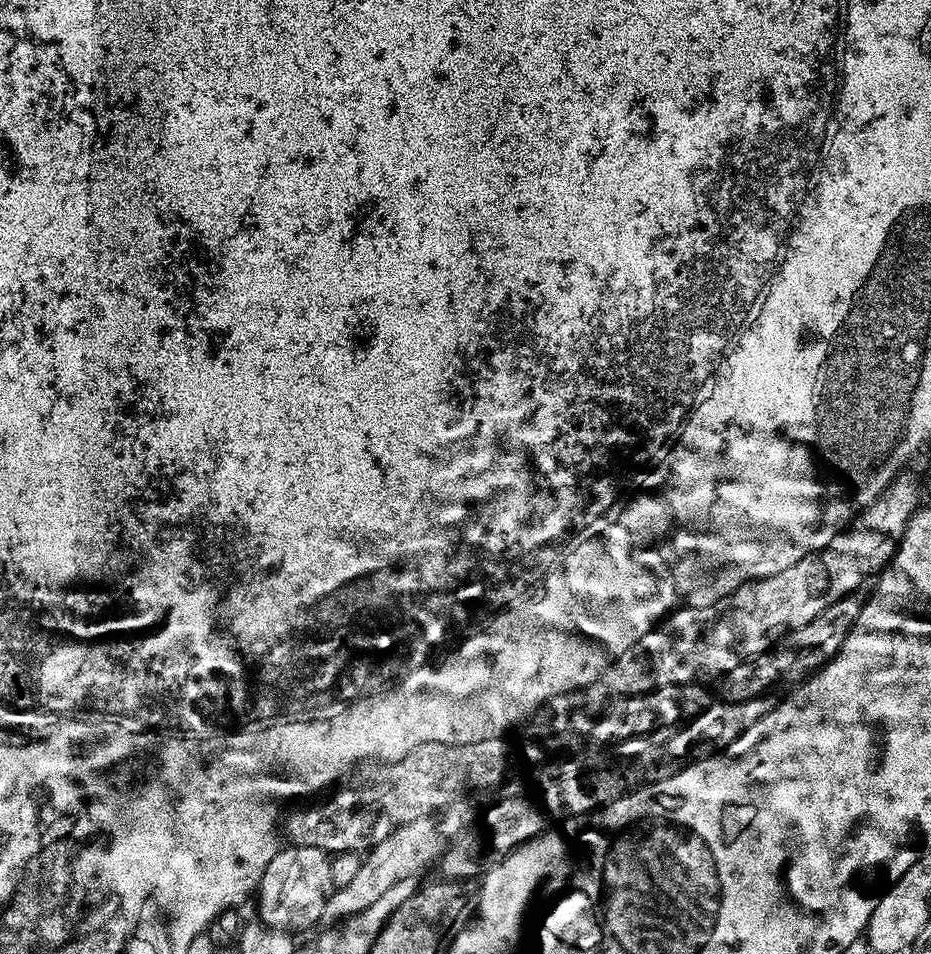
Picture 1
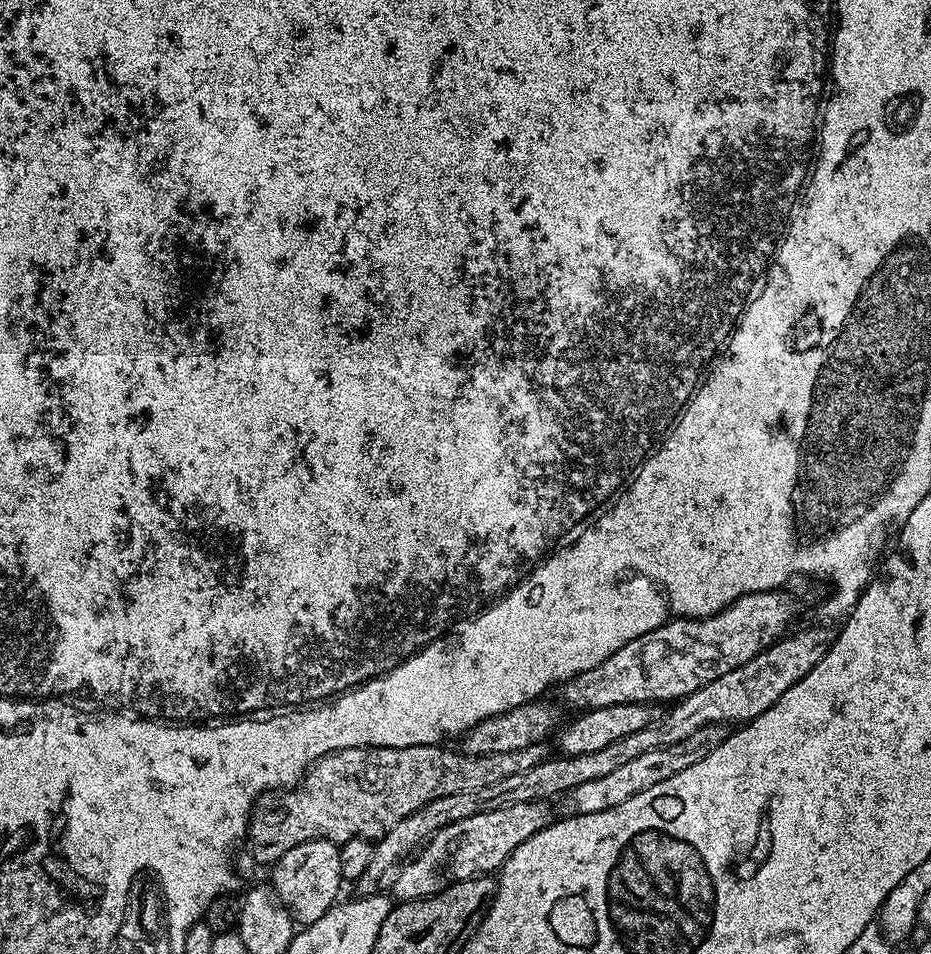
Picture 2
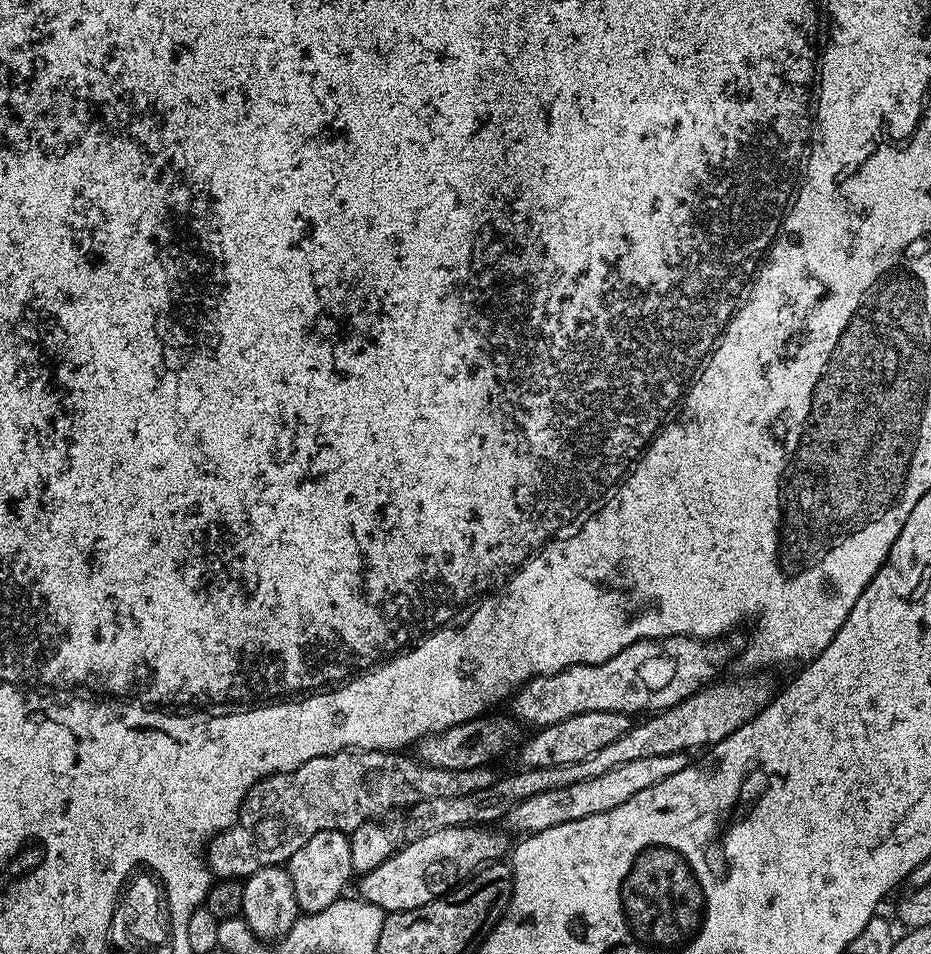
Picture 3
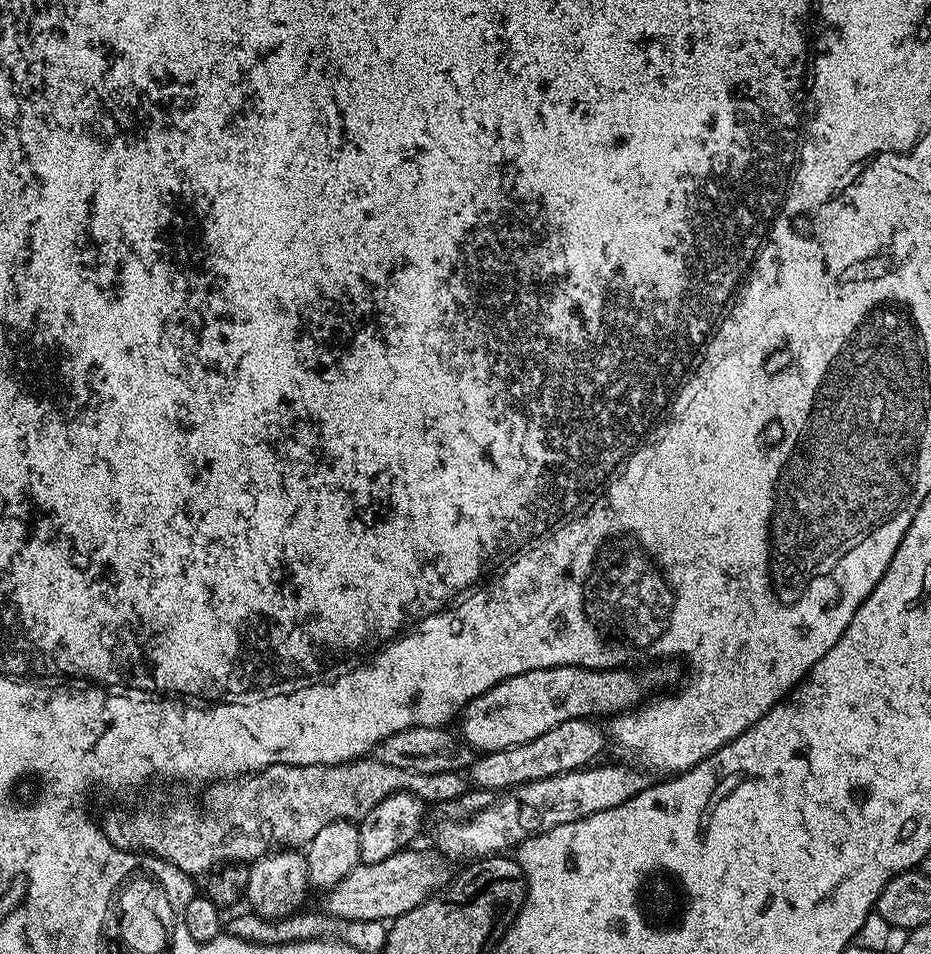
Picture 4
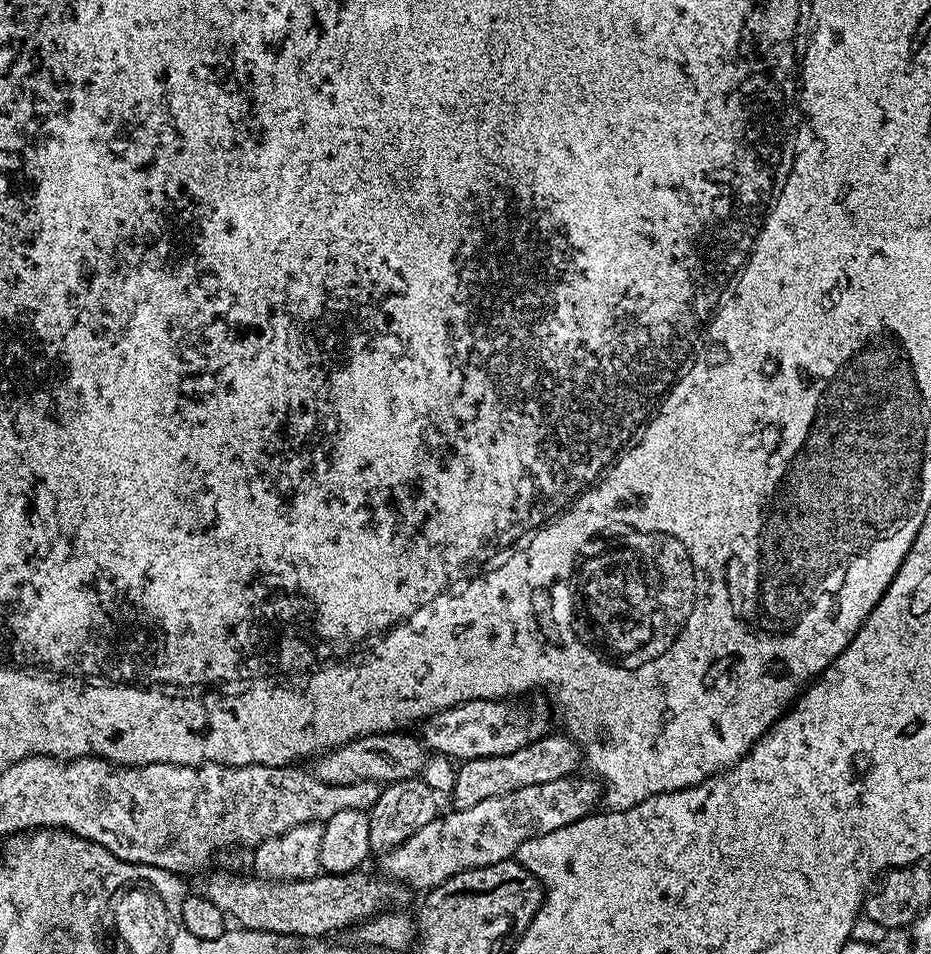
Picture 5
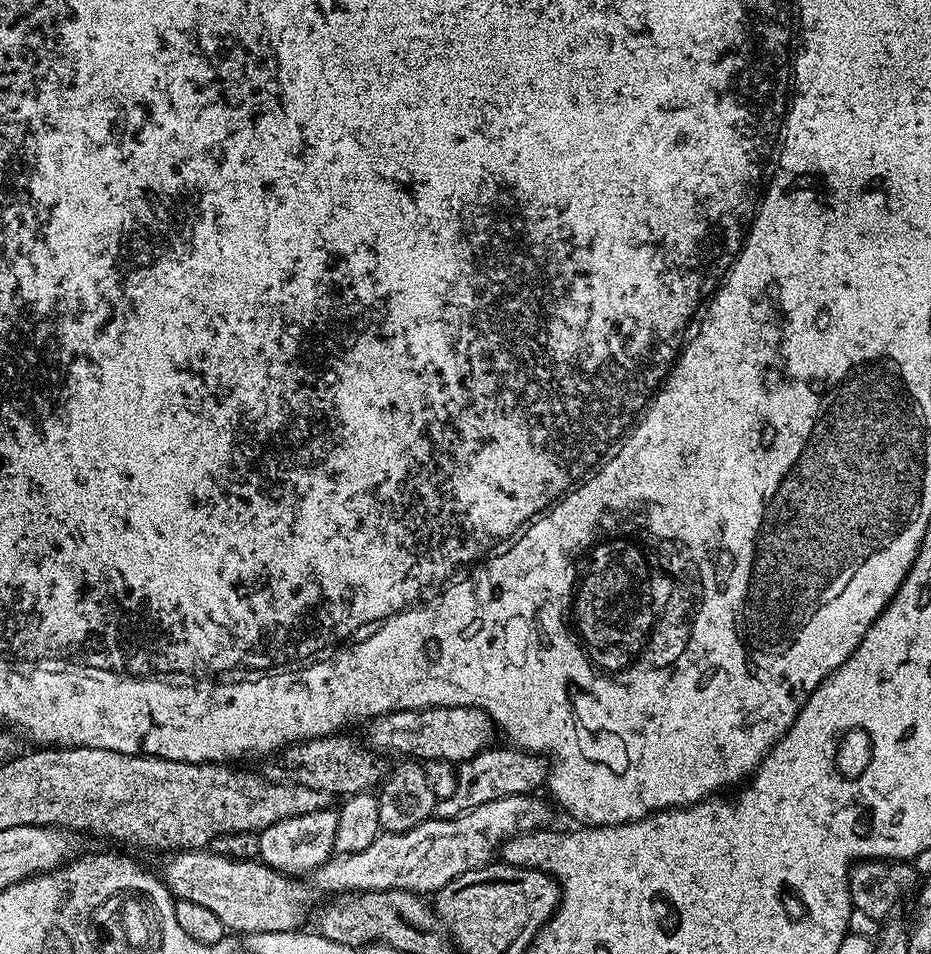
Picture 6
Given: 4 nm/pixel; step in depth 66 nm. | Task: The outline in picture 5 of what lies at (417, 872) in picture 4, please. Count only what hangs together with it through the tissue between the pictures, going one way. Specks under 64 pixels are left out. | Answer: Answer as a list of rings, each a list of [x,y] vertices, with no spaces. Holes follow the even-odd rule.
[[[212,870],[204,880],[202,895],[214,906],[224,911],[225,917],[232,916],[241,928],[253,928],[259,932],[271,932],[280,936],[324,936],[327,932],[336,932],[339,928],[355,926],[362,920],[393,907],[397,885],[391,879],[380,876],[367,876],[364,870],[347,874],[317,874],[309,880],[266,880],[251,875],[234,876],[228,870]]]

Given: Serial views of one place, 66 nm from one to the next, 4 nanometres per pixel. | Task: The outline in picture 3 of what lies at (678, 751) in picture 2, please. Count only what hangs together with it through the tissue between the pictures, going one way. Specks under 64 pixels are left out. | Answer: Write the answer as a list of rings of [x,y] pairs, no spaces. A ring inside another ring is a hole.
[[[687,751],[637,758],[635,762],[626,762],[615,770],[606,770],[606,774],[598,774],[598,778],[586,778],[586,782],[574,782],[572,786],[562,786],[558,790],[546,790],[546,794],[534,794],[534,798],[526,798],[526,802],[518,802],[508,809],[506,821],[519,834],[531,834],[550,830],[550,826],[562,826],[562,822],[590,818],[590,814],[606,814],[606,810],[614,810],[614,806],[630,802],[634,794],[658,786],[658,782],[666,782],[666,778],[678,774],[678,770],[682,770],[689,762]]]

